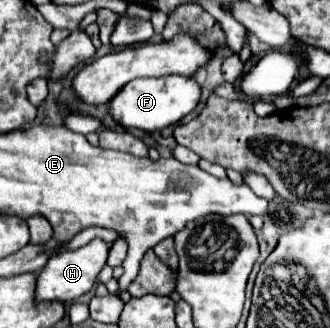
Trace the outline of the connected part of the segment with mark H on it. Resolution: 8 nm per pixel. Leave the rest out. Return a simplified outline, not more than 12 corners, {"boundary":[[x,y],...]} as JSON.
{"boundary":[[92,240],[50,258],[36,298],[70,302],[88,294],[110,244]]}

